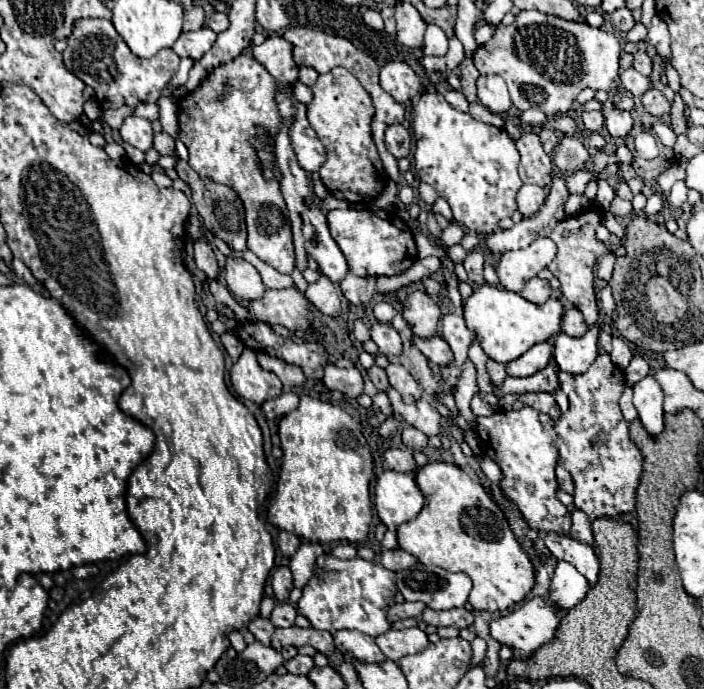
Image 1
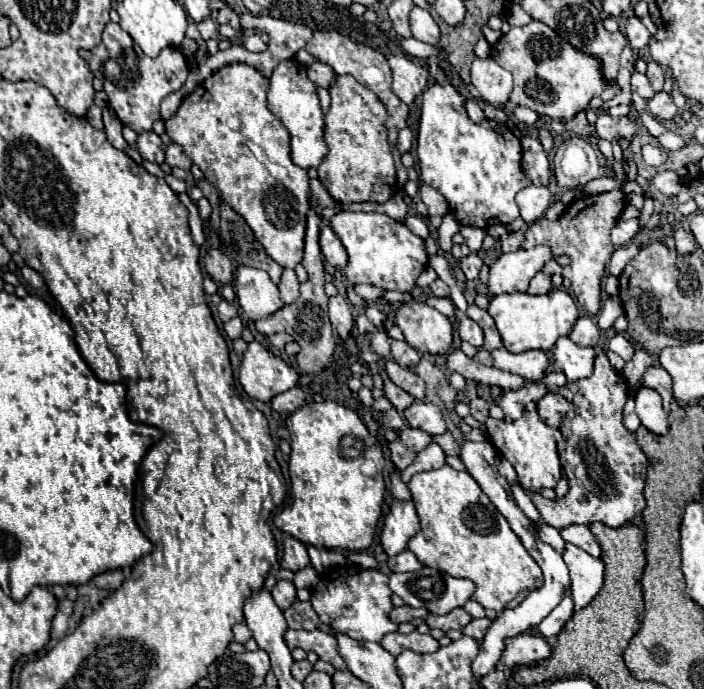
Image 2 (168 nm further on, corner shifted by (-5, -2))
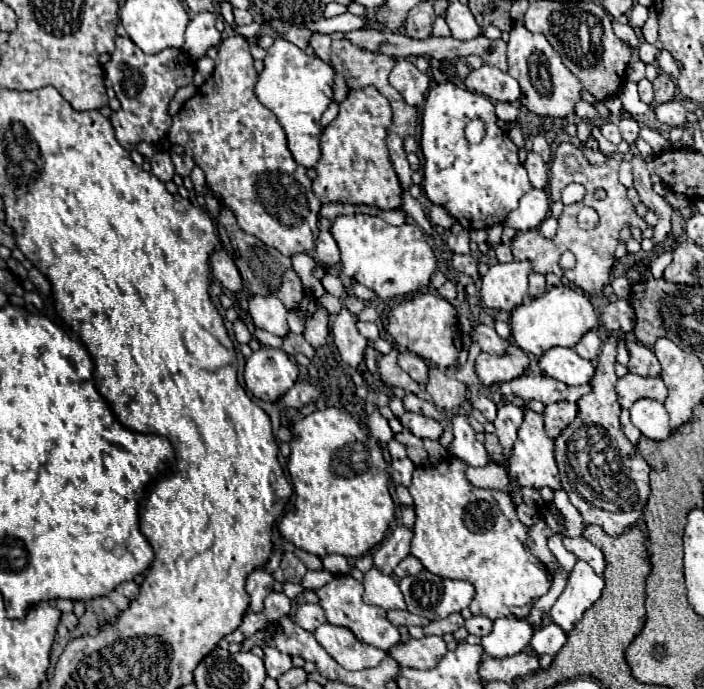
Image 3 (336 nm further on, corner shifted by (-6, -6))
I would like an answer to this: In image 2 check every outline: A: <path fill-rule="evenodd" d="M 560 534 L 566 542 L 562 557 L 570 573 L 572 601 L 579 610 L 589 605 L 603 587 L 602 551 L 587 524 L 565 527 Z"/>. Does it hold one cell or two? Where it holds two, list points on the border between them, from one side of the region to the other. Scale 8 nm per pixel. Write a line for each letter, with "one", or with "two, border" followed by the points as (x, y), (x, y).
A: two, border (566, 543), (571, 542), (599, 558)

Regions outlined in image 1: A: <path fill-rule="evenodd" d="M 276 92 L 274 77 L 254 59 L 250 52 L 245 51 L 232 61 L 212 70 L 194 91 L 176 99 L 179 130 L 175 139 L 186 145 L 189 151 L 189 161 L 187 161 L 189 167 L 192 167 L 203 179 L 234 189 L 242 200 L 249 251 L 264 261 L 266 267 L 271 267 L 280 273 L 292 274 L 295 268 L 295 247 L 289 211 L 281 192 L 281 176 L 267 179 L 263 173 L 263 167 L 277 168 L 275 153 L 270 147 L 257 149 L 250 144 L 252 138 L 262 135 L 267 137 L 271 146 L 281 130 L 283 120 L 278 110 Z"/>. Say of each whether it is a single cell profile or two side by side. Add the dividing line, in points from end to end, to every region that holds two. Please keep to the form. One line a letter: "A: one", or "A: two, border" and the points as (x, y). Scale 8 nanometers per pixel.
A: one

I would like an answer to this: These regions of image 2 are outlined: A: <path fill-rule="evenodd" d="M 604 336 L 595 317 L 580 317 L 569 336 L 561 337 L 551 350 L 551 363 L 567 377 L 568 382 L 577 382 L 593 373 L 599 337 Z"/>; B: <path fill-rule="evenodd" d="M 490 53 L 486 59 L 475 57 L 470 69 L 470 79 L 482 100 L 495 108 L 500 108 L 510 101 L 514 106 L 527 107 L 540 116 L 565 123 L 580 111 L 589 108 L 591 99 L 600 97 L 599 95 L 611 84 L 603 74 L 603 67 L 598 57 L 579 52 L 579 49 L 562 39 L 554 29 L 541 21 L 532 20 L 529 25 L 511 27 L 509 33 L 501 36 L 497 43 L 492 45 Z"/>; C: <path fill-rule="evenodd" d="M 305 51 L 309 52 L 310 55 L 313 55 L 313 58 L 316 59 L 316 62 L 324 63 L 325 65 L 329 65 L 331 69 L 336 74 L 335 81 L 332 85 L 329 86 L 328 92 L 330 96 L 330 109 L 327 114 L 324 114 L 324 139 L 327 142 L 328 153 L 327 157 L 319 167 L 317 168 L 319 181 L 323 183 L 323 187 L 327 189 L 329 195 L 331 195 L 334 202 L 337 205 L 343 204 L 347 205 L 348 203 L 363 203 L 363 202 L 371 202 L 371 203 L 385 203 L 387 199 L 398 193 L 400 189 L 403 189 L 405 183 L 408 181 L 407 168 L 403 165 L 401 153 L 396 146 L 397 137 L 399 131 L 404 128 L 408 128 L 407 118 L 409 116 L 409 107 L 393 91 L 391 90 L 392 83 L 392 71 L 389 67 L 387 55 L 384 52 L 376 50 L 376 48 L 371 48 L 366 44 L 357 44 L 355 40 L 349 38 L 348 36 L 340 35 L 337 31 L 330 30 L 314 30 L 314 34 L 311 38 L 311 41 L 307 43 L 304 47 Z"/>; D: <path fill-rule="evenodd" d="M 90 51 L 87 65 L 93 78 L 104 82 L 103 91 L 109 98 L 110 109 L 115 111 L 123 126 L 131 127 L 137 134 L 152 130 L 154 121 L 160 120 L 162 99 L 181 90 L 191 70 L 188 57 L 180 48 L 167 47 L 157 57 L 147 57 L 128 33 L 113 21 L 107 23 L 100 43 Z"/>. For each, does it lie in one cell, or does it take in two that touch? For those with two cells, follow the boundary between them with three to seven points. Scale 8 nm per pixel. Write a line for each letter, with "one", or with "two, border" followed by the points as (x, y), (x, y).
A: two, border (567, 336), (576, 344), (596, 348)
B: two, border (489, 57), (510, 73), (513, 86), (508, 98), (509, 100)
C: two, border (336, 76), (354, 76), (382, 103), (386, 111), (387, 142), (400, 188)
D: one

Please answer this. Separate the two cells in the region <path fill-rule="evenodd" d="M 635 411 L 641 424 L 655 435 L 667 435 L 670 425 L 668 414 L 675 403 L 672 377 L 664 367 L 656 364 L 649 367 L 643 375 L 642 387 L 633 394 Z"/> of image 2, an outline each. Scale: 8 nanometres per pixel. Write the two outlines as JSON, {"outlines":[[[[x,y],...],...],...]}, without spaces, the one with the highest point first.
{"outlines":[[[[656,364],[649,367],[643,375],[642,387],[651,388],[662,397],[662,405],[665,410],[670,410],[671,405],[675,403],[673,396],[672,377],[665,371],[664,367]]],[[[641,387],[633,394],[635,398],[635,411],[641,424],[655,435],[667,435],[670,425],[668,424],[668,410],[662,405],[662,397],[659,392]]]]}

